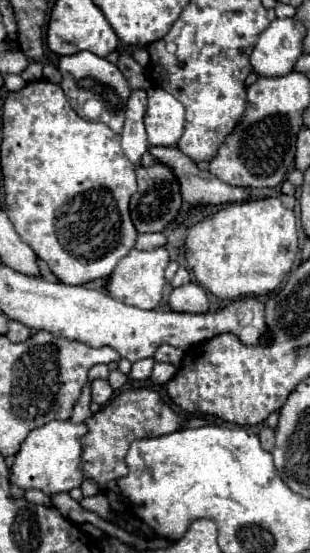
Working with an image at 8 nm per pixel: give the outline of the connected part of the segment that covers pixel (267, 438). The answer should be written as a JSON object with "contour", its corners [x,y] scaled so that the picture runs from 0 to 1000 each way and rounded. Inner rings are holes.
{"contour":[[[845,772],[839,776],[839,797],[845,797],[845,808],[858,812],[858,816],[877,816],[884,812],[884,776],[877,772]]]}

